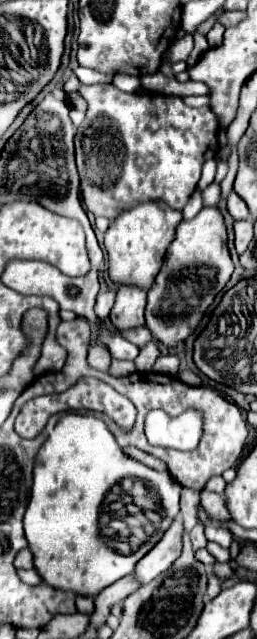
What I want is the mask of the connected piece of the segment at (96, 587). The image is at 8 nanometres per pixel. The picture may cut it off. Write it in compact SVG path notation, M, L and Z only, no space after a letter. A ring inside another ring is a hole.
M65 415L39 449L33 469L31 499L23 519L29 549L33 551L33 565L39 577L53 589L73 591L83 597L97 597L105 587L133 573L137 561L151 551L151 547L159 541L159 535L179 513L179 495L181 485L177 485L167 471L159 473L129 459L101 419L89 415ZM125 477L139 479L157 489L161 499L159 505L163 509L159 531L133 551L133 555L119 555L109 549L99 531L103 499L107 491Z

